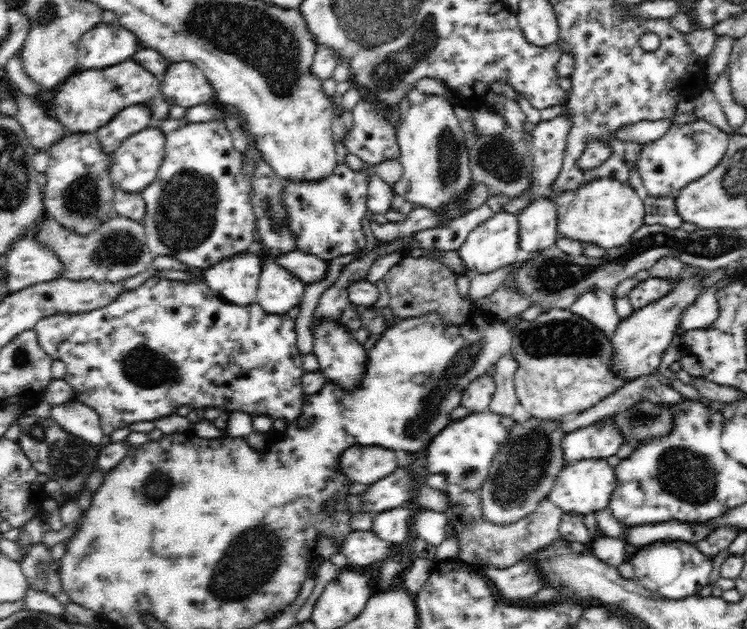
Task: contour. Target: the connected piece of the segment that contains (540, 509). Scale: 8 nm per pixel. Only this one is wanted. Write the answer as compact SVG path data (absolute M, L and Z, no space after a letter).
M462 492L456 496L450 496L450 523L454 526L454 532L458 536L458 557L464 562L470 562L480 566L505 569L523 561L528 555L539 553L542 549L557 547L562 543L568 544L560 534L559 524L563 510L547 499L538 502L538 506L522 516L516 522L506 524L494 524L483 513L480 496L472 492Z

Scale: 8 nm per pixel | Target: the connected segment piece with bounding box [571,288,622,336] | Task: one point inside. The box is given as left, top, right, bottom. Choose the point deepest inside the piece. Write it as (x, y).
(595, 305)

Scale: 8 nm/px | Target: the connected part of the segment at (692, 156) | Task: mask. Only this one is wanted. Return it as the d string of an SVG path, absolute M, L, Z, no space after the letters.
M697 118L688 124L673 122L662 138L648 142L640 152L637 169L647 194L654 198L676 196L680 188L708 174L722 160L730 137L731 135L704 119Z

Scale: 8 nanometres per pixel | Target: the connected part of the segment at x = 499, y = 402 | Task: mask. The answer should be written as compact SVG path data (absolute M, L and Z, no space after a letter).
M507 352L496 362L493 374L496 381L496 394L489 404L489 411L496 414L513 416L516 405L519 404L515 392L515 376L518 369L518 361L514 359L512 352Z

